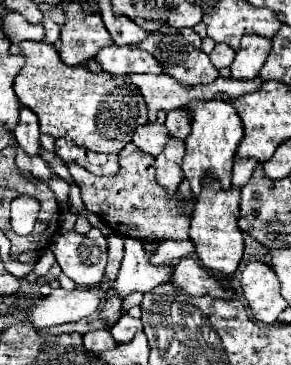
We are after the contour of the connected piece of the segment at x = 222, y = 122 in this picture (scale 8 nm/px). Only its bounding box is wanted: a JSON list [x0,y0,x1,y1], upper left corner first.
[183,100,243,194]

